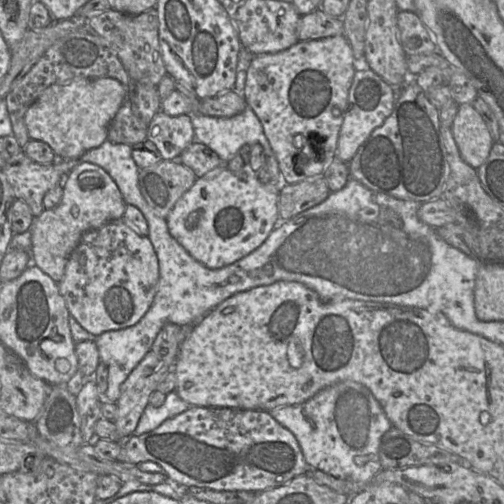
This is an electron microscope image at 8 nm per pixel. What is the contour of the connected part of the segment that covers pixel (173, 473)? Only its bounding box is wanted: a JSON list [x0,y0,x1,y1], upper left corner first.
[115,406,309,492]

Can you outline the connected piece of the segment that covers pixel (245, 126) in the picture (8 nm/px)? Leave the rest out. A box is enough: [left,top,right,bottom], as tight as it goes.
[187,105,274,163]

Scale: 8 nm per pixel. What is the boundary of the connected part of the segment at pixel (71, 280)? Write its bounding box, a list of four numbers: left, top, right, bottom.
[58,219,159,337]

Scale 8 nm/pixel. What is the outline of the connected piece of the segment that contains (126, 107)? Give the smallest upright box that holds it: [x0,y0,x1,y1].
[108,96,148,146]

